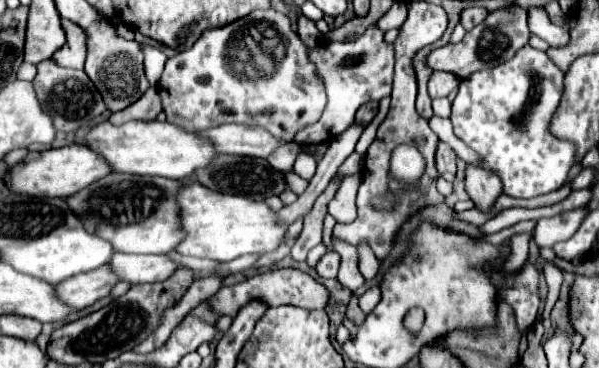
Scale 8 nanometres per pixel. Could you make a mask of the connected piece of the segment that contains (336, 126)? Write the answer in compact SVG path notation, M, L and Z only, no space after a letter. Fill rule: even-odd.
M371 25L359 39L335 43L327 41L327 45L309 49L309 59L317 67L317 77L323 79L325 91L327 91L327 105L317 123L311 123L305 127L305 131L299 131L295 135L295 141L299 145L317 145L331 141L333 137L341 135L341 131L349 129L355 119L355 111L367 103L367 101L381 101L391 93L391 81L393 81L393 45L387 45L383 41L383 31L379 31L375 25Z

